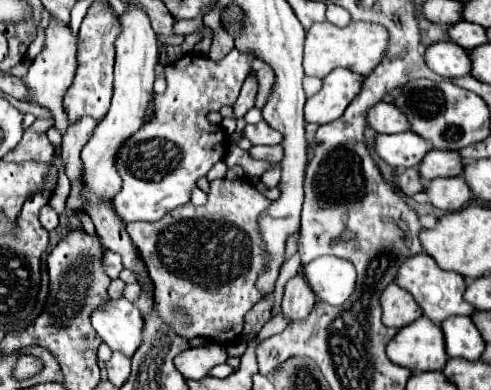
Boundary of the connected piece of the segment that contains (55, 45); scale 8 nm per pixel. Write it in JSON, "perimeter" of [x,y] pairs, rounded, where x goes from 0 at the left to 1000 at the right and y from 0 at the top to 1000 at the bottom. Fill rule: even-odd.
{"perimeter":[[[102,44],[102,59],[98,59],[98,69],[90,79],[90,126],[65,156],[61,182],[49,197],[49,208],[53,208],[57,238],[69,254],[69,264],[90,269],[90,274],[98,274],[106,285],[112,323],[120,331],[124,346],[132,341],[141,321],[126,269],[126,244],[147,218],[155,177],[159,177],[159,95],[151,90],[151,79],[143,74],[138,59],[118,59],[118,49]]]}

